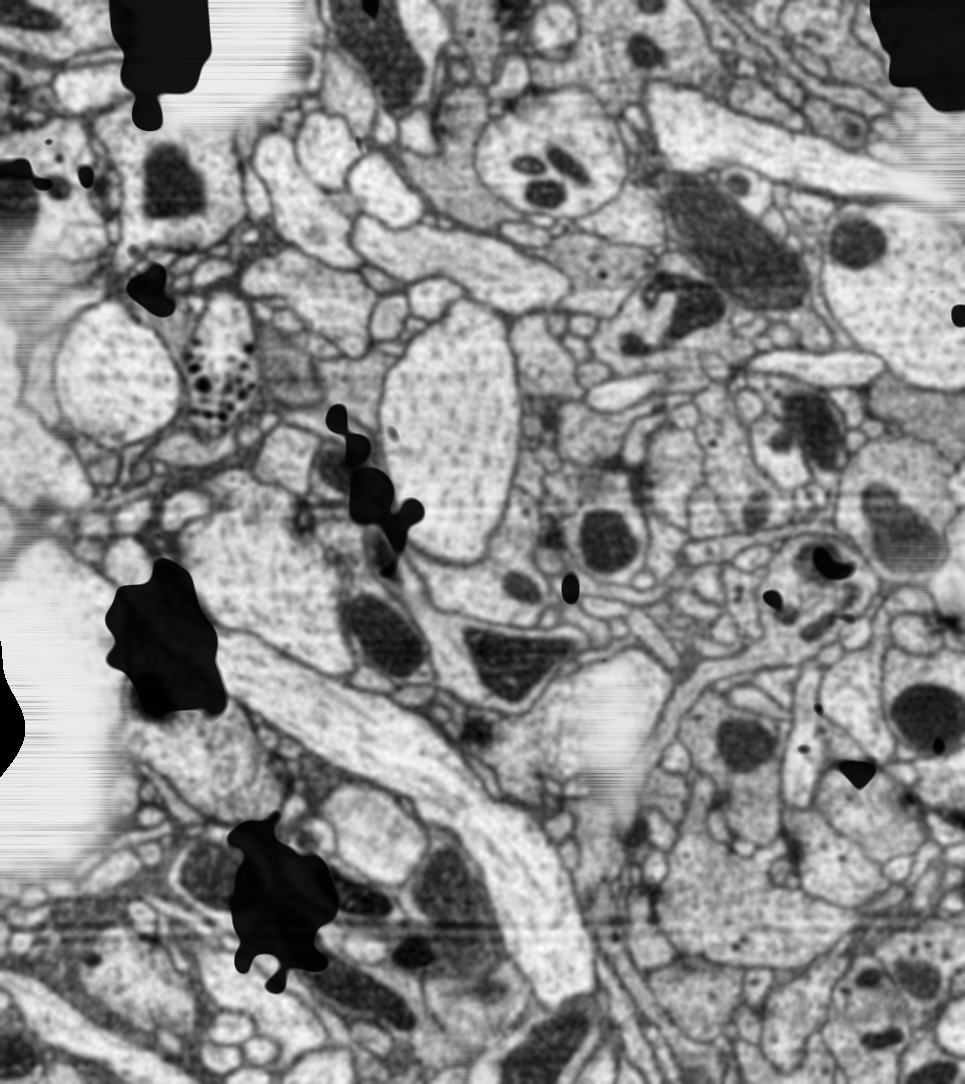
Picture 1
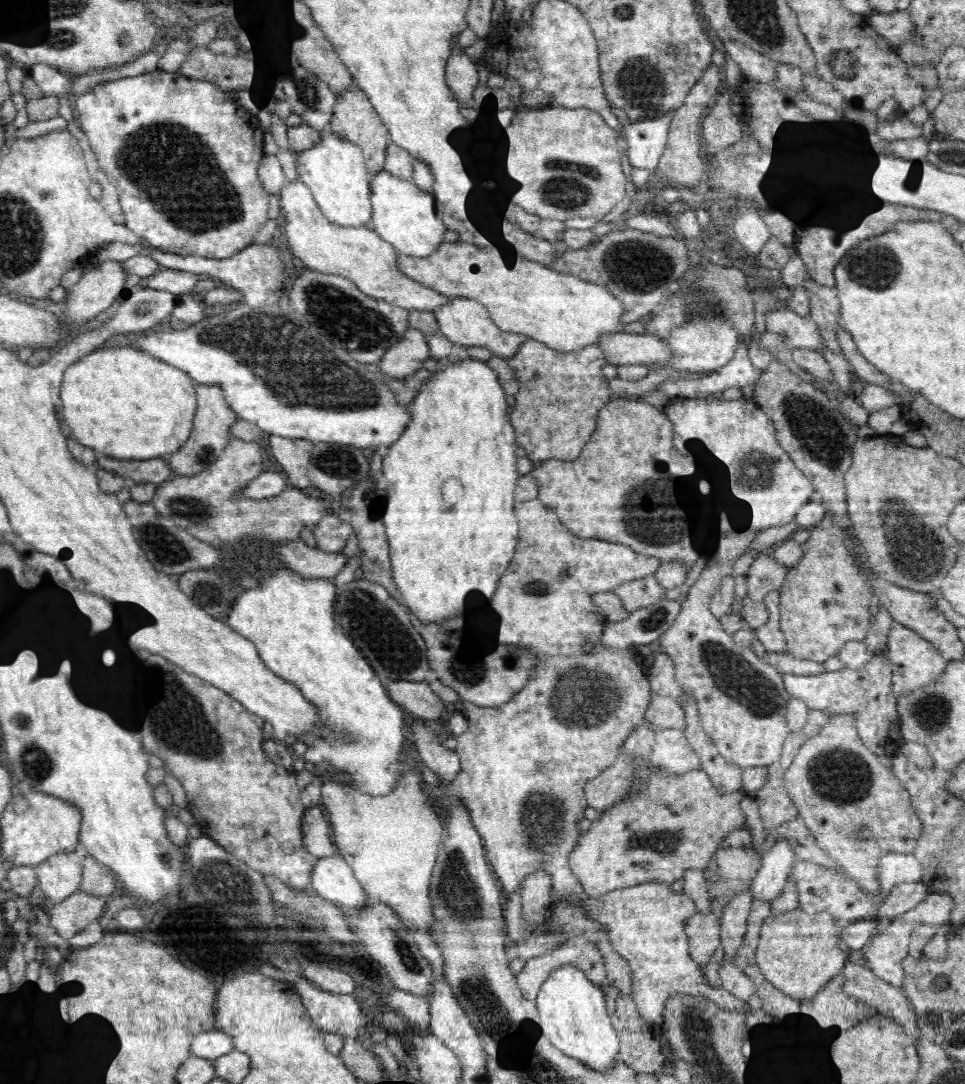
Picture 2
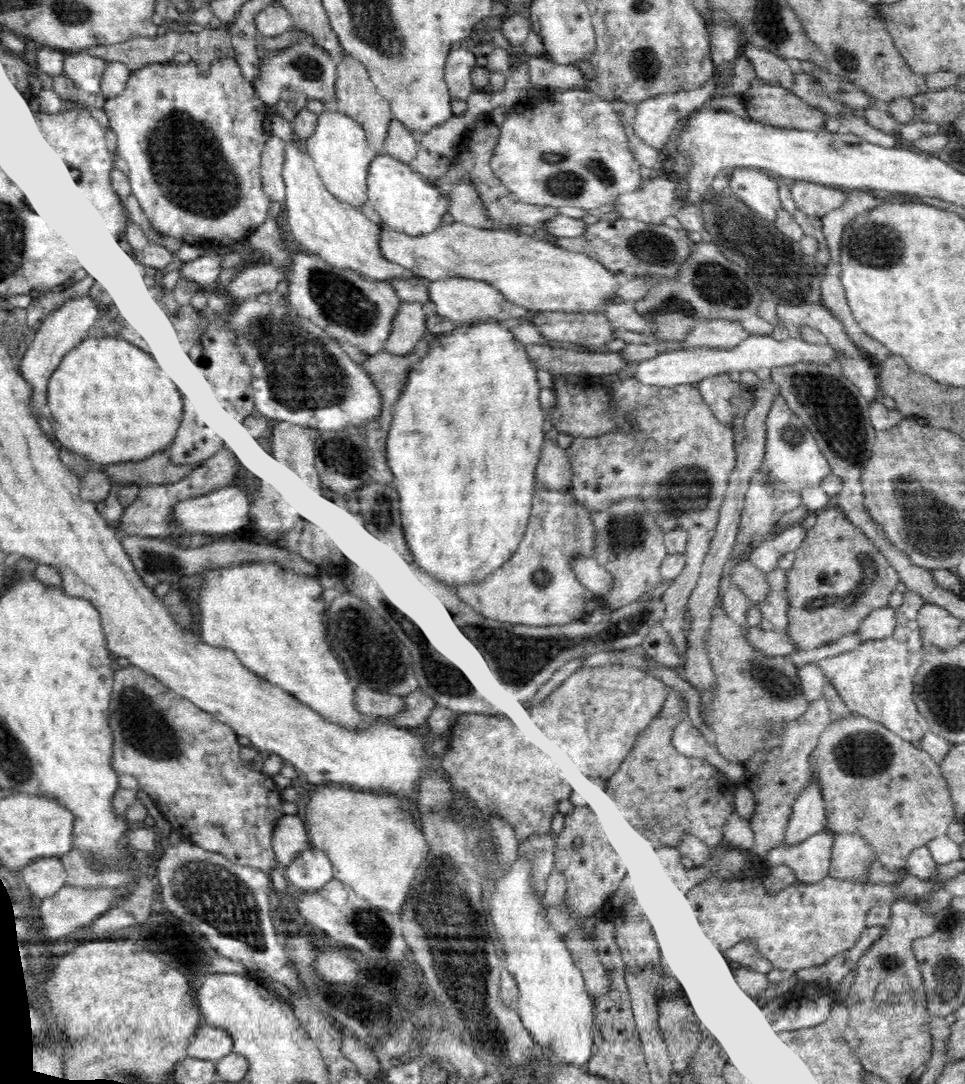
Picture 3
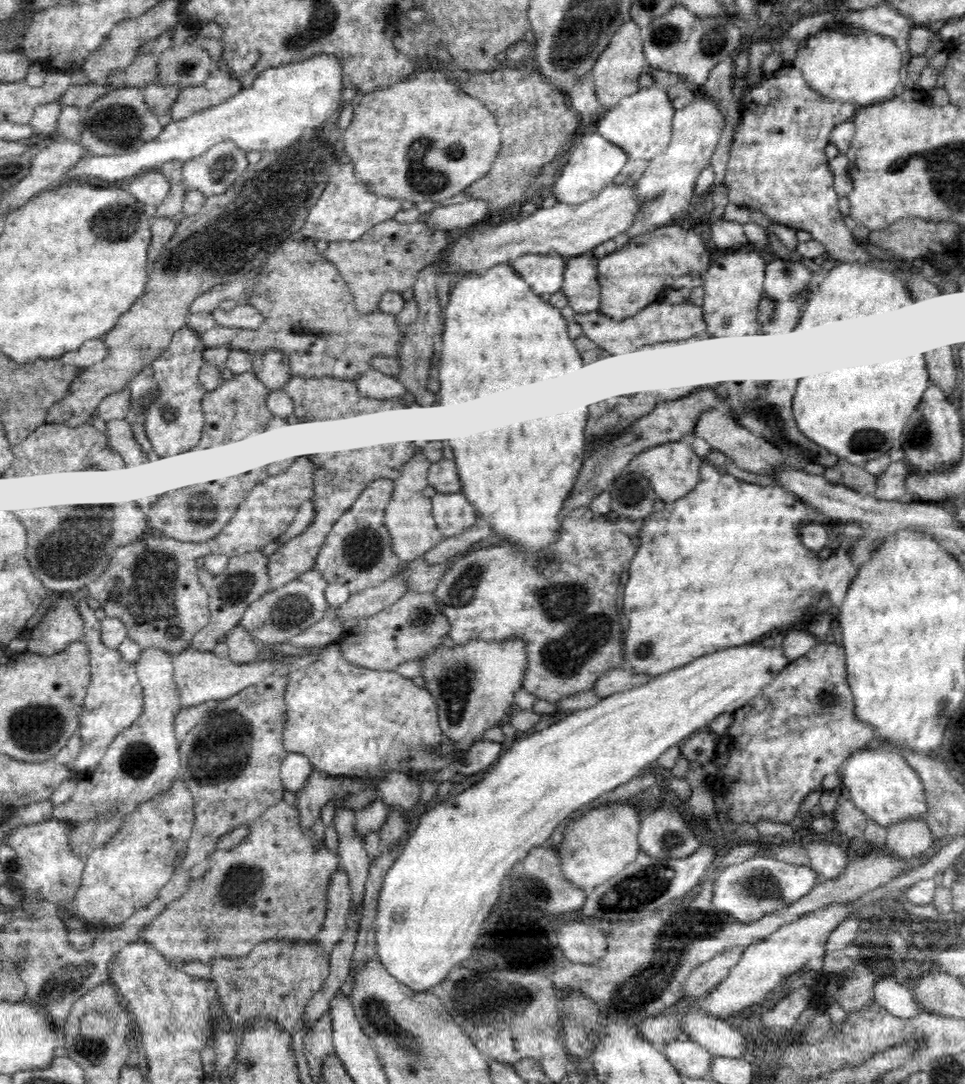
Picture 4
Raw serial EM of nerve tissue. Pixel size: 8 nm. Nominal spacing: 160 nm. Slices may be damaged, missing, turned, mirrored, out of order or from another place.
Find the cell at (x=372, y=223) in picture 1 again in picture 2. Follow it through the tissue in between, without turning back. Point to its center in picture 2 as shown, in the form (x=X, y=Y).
(x=523, y=297)

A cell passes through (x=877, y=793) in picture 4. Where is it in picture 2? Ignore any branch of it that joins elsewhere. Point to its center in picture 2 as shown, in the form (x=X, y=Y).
(x=35, y=826)

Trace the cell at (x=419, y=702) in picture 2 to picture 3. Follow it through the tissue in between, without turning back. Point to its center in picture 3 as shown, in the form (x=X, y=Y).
(x=377, y=706)

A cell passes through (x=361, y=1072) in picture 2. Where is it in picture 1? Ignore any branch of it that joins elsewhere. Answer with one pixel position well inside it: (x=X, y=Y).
(x=376, y=1040)

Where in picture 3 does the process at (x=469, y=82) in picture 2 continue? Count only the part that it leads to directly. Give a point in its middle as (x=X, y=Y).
(x=460, y=63)

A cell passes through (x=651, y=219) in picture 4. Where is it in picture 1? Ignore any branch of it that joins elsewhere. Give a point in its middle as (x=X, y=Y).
(x=304, y=214)

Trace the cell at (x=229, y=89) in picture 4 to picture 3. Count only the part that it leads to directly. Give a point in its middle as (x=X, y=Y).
(x=766, y=102)

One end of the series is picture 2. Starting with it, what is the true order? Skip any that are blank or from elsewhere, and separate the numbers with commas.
2, 3, 1, 4

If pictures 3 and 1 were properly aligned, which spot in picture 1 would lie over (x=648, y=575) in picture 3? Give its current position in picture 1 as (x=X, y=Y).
(x=634, y=587)

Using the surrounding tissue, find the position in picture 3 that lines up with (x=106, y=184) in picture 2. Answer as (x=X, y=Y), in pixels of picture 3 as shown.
(x=123, y=170)

